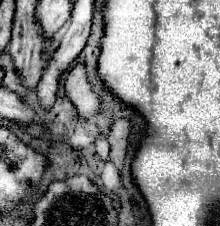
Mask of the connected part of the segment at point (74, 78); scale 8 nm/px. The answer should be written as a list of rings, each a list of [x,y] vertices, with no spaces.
[[[78,64],[66,78],[66,94],[72,100],[72,104],[78,108],[78,114],[86,120],[94,118],[94,112],[98,110],[98,98],[92,92],[92,86],[86,80],[84,64]]]

